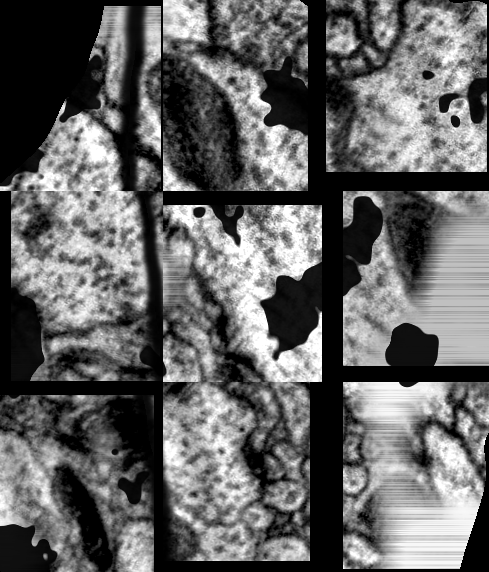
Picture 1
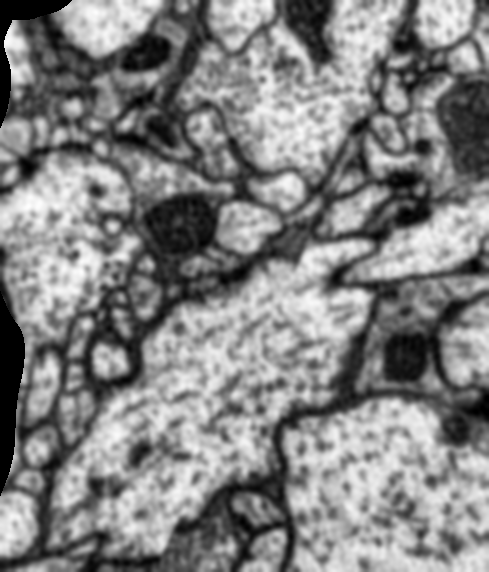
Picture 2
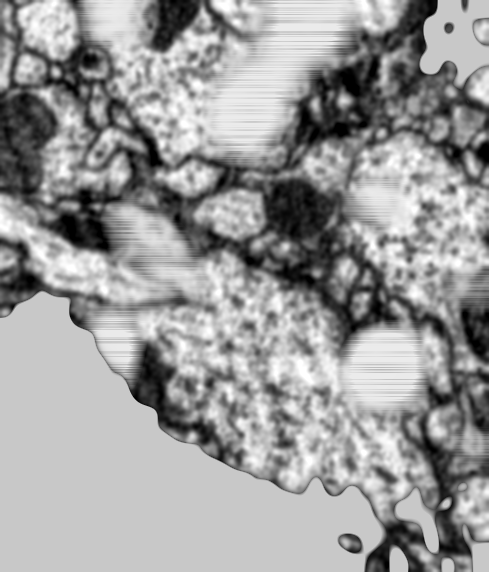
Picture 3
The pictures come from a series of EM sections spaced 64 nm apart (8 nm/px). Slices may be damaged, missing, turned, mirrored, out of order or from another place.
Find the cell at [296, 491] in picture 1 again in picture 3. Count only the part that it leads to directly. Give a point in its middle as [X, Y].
[98, 116]

